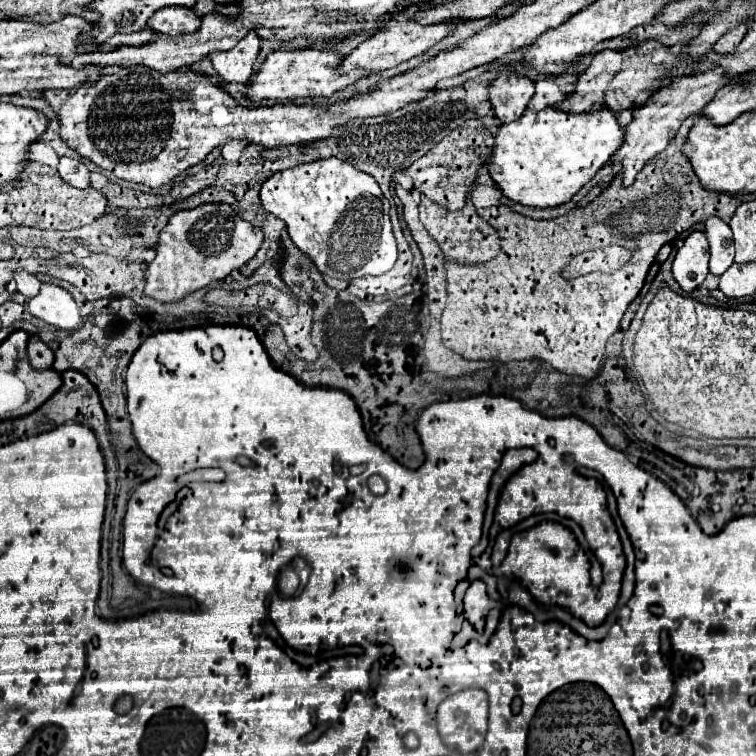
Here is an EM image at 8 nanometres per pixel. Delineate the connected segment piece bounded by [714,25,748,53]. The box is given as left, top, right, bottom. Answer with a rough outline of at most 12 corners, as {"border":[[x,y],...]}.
{"border":[[738,25],[718,39],[718,53],[736,51],[748,25]]}

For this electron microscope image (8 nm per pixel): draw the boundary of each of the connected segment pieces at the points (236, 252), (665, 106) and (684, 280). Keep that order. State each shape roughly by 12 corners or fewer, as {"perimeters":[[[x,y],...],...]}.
{"perimeters":[[[230,205],[174,213],[146,295],[180,301],[246,265],[264,233]],[[714,67],[680,77],[634,111],[622,147],[628,187],[638,171],[732,83]],[[694,231],[678,249],[674,279],[686,293],[708,275],[706,235]]]}

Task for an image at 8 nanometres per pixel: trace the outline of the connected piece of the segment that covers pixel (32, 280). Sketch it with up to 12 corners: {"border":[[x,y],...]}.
{"border":[[26,269],[14,271],[16,289],[30,297],[40,291],[40,281]]}

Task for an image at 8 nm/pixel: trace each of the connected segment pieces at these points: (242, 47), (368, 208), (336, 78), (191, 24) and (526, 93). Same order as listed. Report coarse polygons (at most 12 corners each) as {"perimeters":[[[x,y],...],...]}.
{"perimeters":[[[252,31],[230,51],[210,53],[226,83],[248,83],[260,51]],[[338,157],[274,173],[268,213],[322,275],[396,263],[388,199]],[[326,47],[272,51],[246,85],[252,103],[332,97],[364,77]],[[164,7],[148,19],[156,33],[176,37],[200,29],[192,9]],[[502,71],[490,83],[490,103],[502,123],[520,119],[534,83]]]}

